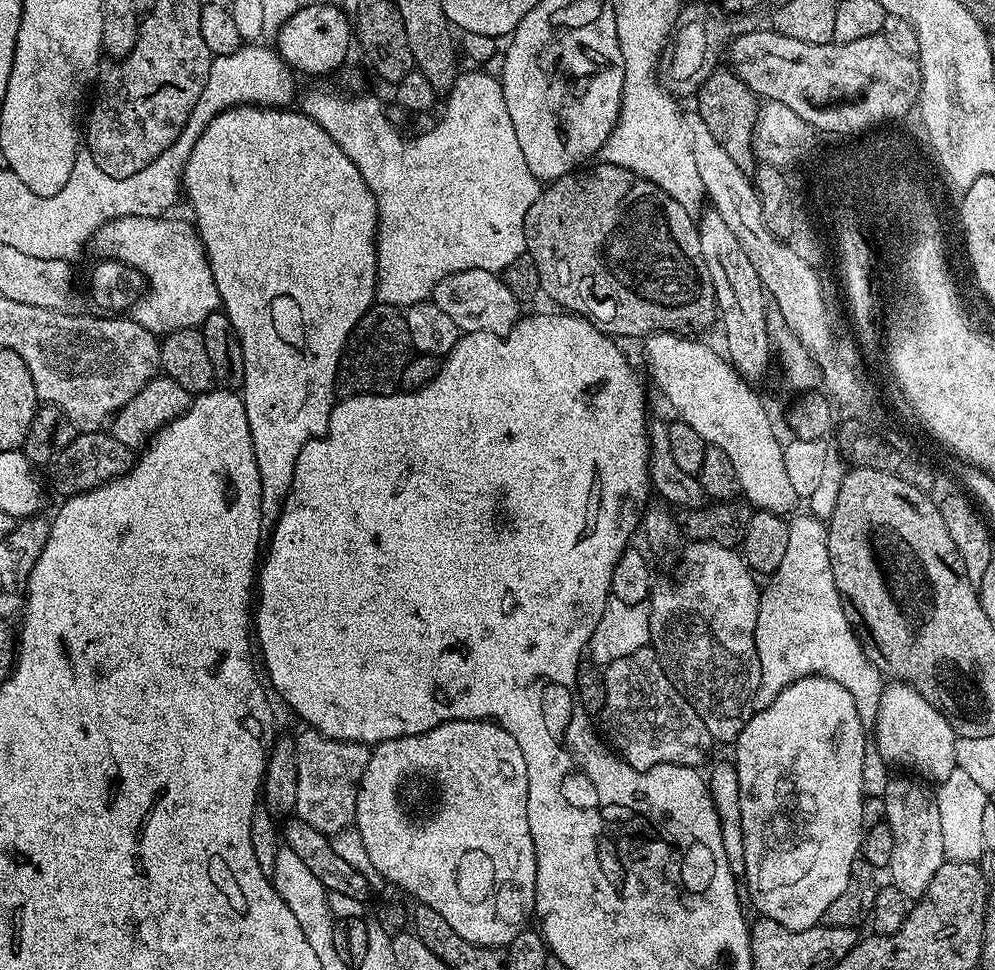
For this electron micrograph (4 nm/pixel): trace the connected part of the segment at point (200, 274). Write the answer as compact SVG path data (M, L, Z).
M123 216L100 227L94 237L94 245L104 258L121 260L144 276L146 291L130 309L130 319L146 330L157 334L167 334L183 328L200 328L211 312L220 308L220 295L214 286L212 271L208 265L208 255L204 253L204 243L195 227L184 220L168 220L151 216Z

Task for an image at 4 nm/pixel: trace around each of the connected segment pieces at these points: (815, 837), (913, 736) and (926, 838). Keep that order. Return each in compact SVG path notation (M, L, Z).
M804 675L801 680L795 680L790 686L779 689L776 694L776 700L770 701L768 708L762 709L761 712L760 709L753 711L742 734L734 742L734 748L736 748L734 763L738 774L742 806L742 838L746 846L746 874L742 880L743 883L748 883L748 896L763 919L773 920L797 932L817 927L823 921L830 902L834 902L834 898L838 898L838 894L846 890L846 881L850 879L850 866L854 866L854 862L860 856L860 846L864 843L866 831L862 826L862 802L865 797L862 766L866 751L866 745L864 745L866 724L860 719L854 700L850 698L850 692L824 676Z
M907 682L895 683L890 685L889 688L887 685L880 694L880 705L874 721L874 727L876 727L874 751L884 759L885 764L889 766L897 764L898 767L905 768L908 771L905 773L911 774L921 781L933 780L933 782L939 782L950 778L950 774L957 767L955 758L956 731L952 729L950 722L944 717L944 713L939 712L930 702L926 702L926 698L922 698L922 694L915 686Z
M912 778L904 779L908 780L889 779L883 795L884 818L896 843L890 865L890 884L903 896L919 898L930 886L930 878L934 878L946 862L942 846L942 818L938 814L935 795L927 792L923 783Z

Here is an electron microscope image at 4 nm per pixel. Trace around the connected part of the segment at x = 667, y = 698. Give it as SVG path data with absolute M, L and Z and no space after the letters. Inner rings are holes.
M639 648L634 654L618 658L618 662L610 662L604 668L604 681L606 702L602 736L620 759L639 772L659 764L701 767L714 741L706 730L706 722L702 722L694 706L690 706L688 699L672 684L655 648Z

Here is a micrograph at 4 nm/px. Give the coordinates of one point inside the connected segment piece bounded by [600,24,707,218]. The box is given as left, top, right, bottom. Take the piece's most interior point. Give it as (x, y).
(650, 138)

